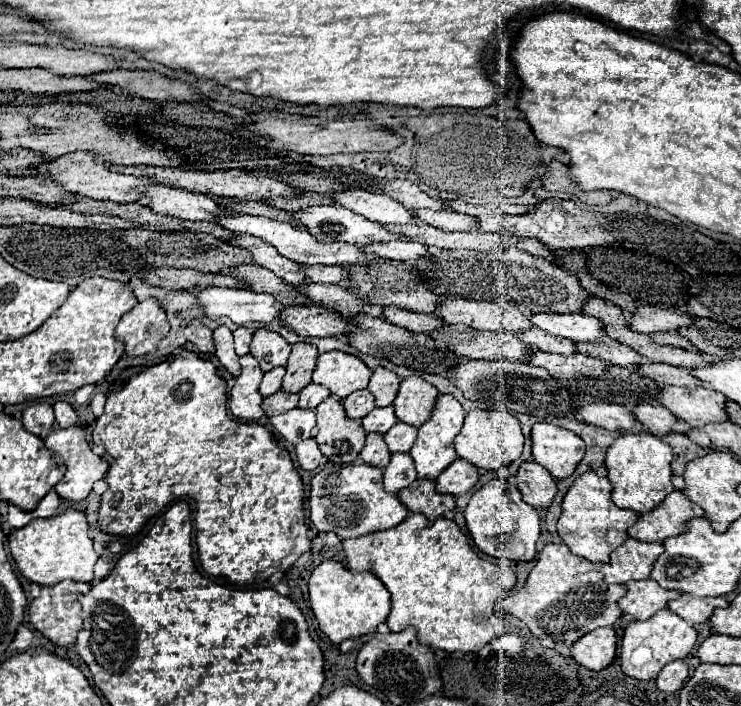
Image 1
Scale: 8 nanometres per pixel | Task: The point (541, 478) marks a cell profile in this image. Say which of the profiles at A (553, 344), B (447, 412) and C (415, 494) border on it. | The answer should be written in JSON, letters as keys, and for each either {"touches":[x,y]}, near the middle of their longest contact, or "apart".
{"A":"apart","B":"apart","C":"apart"}

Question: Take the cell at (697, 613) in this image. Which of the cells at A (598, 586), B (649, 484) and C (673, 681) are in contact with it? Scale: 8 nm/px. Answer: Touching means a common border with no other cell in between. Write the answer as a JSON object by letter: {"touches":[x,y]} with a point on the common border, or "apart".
{"A":"apart","B":"apart","C":"apart"}

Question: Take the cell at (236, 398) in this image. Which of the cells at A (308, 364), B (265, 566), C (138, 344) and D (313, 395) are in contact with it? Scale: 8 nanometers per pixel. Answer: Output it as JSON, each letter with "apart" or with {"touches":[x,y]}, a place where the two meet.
{"A":"apart","B":{"touches":[235,416]},"C":"apart","D":"apart"}

